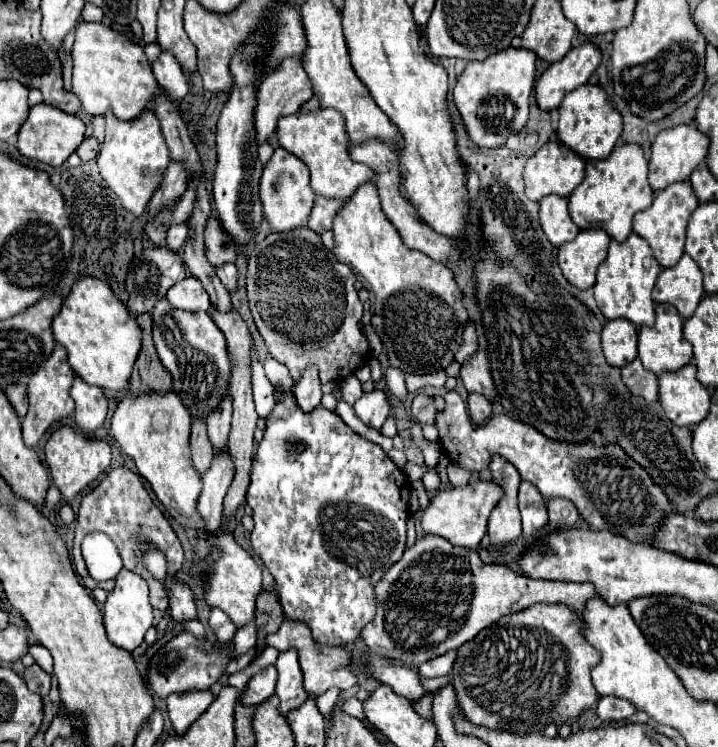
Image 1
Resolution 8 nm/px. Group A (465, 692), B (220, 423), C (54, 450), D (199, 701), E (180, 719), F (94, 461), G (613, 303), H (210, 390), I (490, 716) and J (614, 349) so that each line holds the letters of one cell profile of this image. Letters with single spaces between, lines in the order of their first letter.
A I
B
C F
D E
G
H
J

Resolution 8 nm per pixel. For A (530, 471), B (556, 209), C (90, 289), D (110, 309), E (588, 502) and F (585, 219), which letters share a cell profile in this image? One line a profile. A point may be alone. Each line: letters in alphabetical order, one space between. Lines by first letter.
A E
B
C D
F

